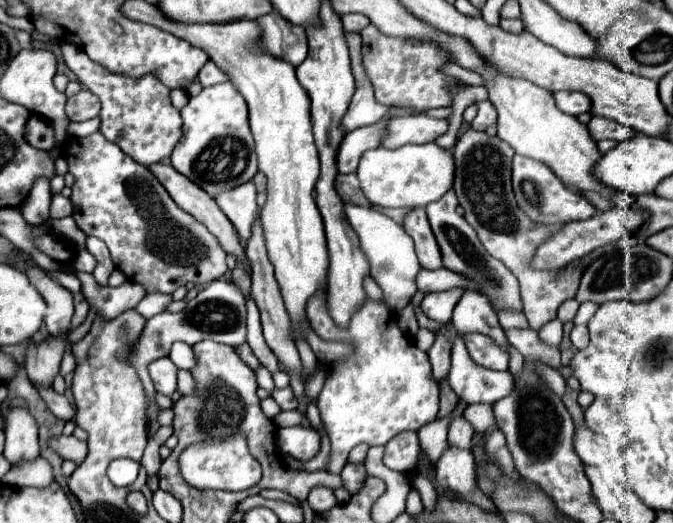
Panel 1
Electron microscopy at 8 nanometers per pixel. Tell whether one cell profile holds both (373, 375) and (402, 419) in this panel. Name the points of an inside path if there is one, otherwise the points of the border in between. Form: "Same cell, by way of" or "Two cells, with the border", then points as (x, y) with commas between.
Same cell, by way of (396, 424)

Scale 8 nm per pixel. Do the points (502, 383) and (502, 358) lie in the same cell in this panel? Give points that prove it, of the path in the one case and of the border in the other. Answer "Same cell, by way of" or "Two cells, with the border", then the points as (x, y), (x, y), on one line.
Two cells, with the border (463, 336), (463, 340), (465, 341), (468, 353), (472, 356), (472, 359), (478, 365), (498, 371), (509, 370)

